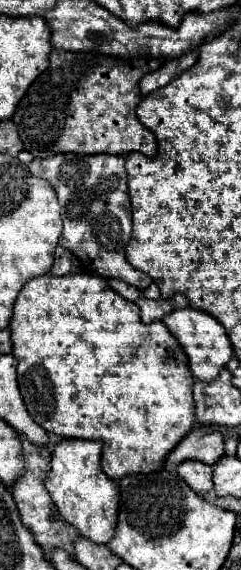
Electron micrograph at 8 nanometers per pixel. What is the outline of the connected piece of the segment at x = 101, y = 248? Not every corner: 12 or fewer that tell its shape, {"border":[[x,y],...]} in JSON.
{"border":[[49,155],[29,171],[59,197],[59,245],[85,271],[147,289],[125,259],[121,155]]}

